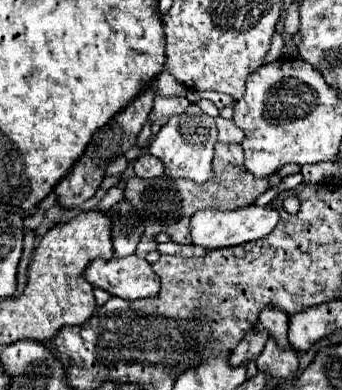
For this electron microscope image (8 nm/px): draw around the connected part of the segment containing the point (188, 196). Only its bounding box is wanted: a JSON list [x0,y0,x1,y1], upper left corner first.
[124,142,270,258]

